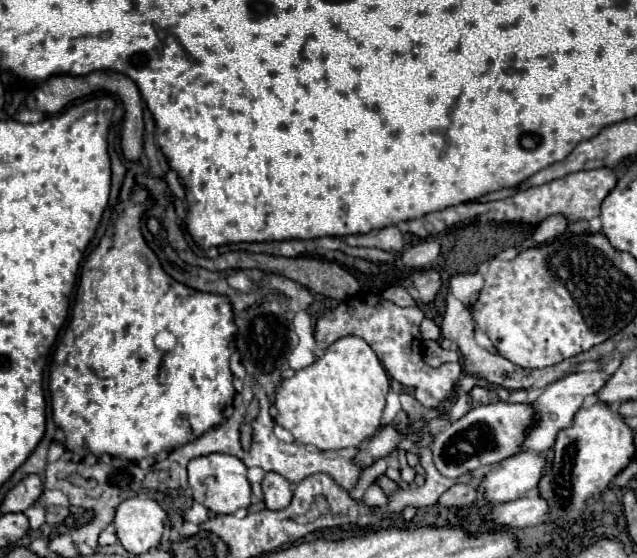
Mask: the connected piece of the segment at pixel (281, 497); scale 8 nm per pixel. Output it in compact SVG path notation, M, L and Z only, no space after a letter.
M268 472L262 480L264 504L268 510L282 510L292 502L292 484L276 472Z

